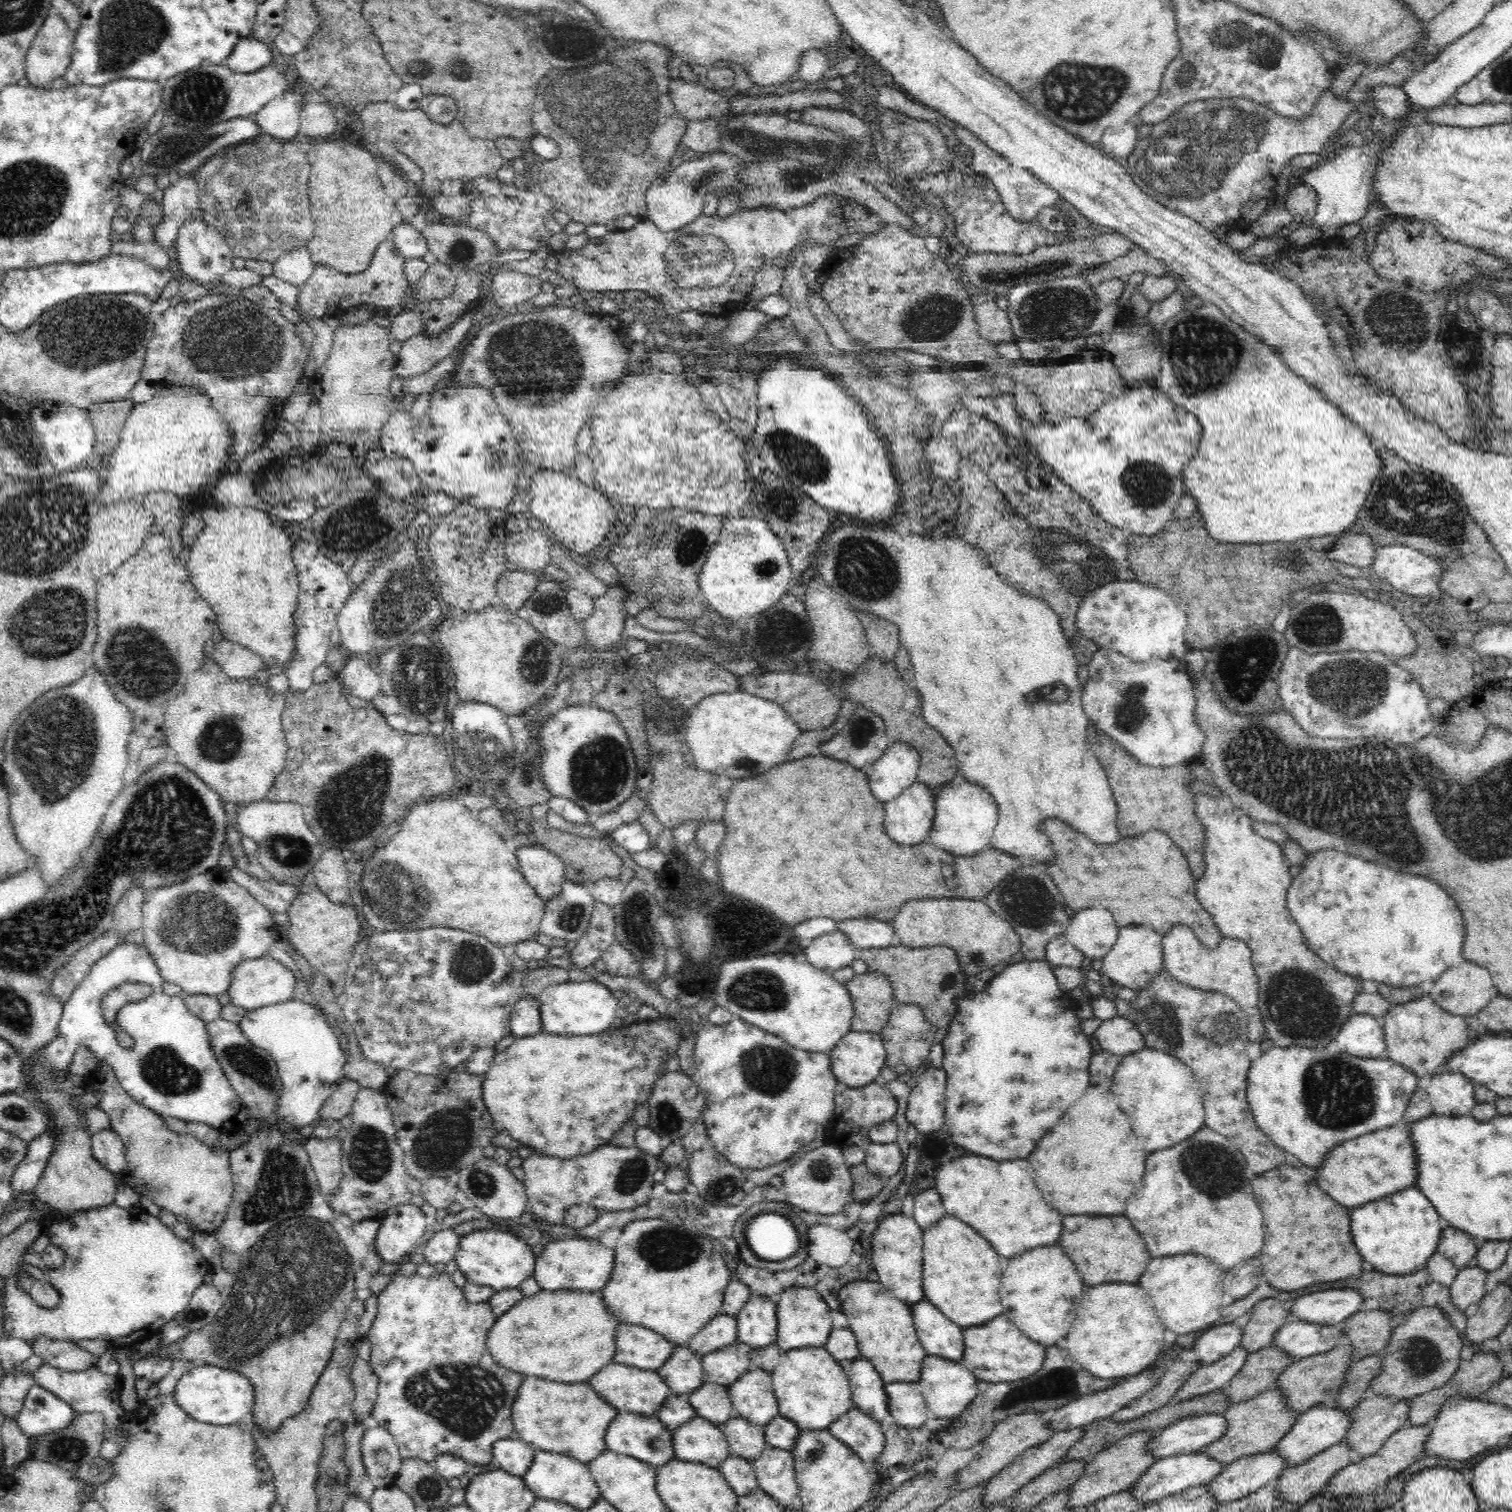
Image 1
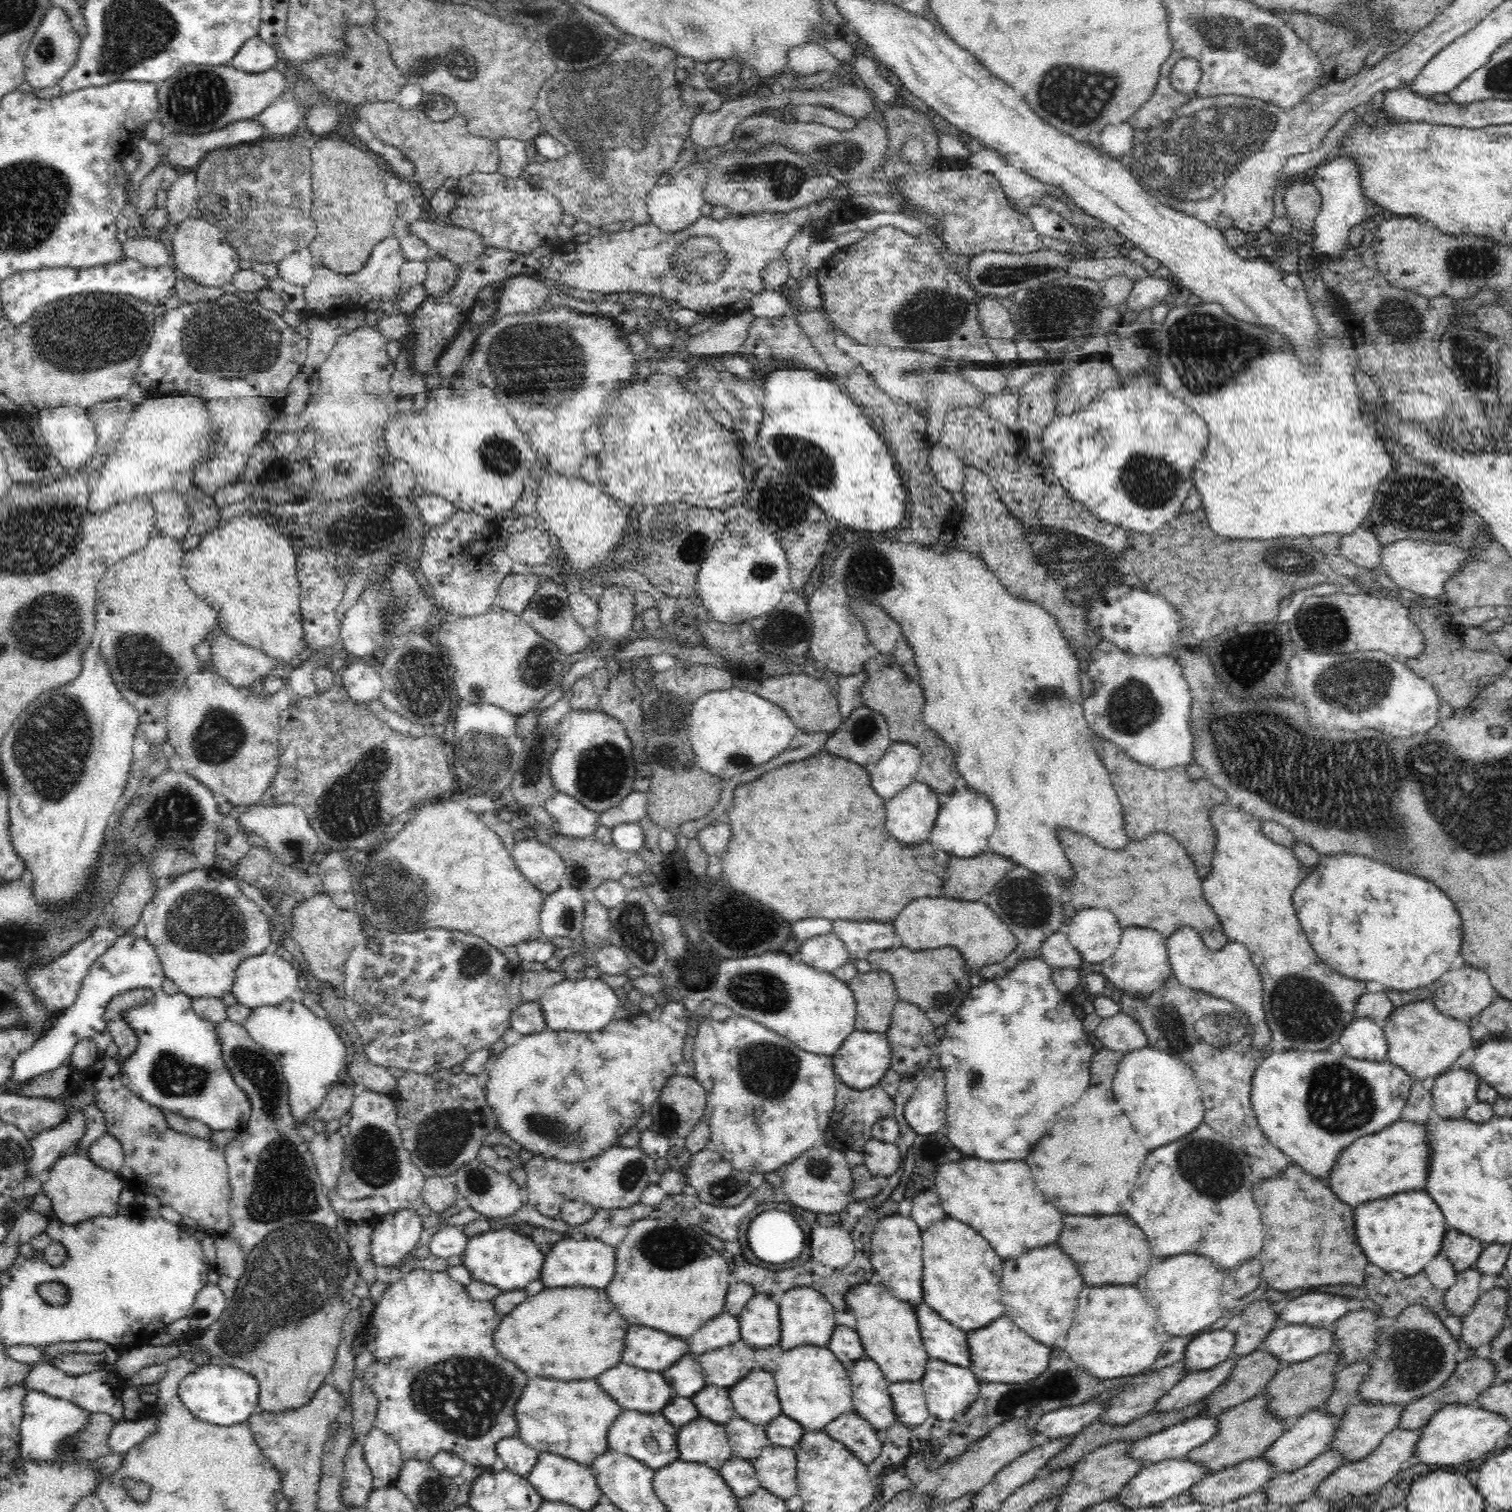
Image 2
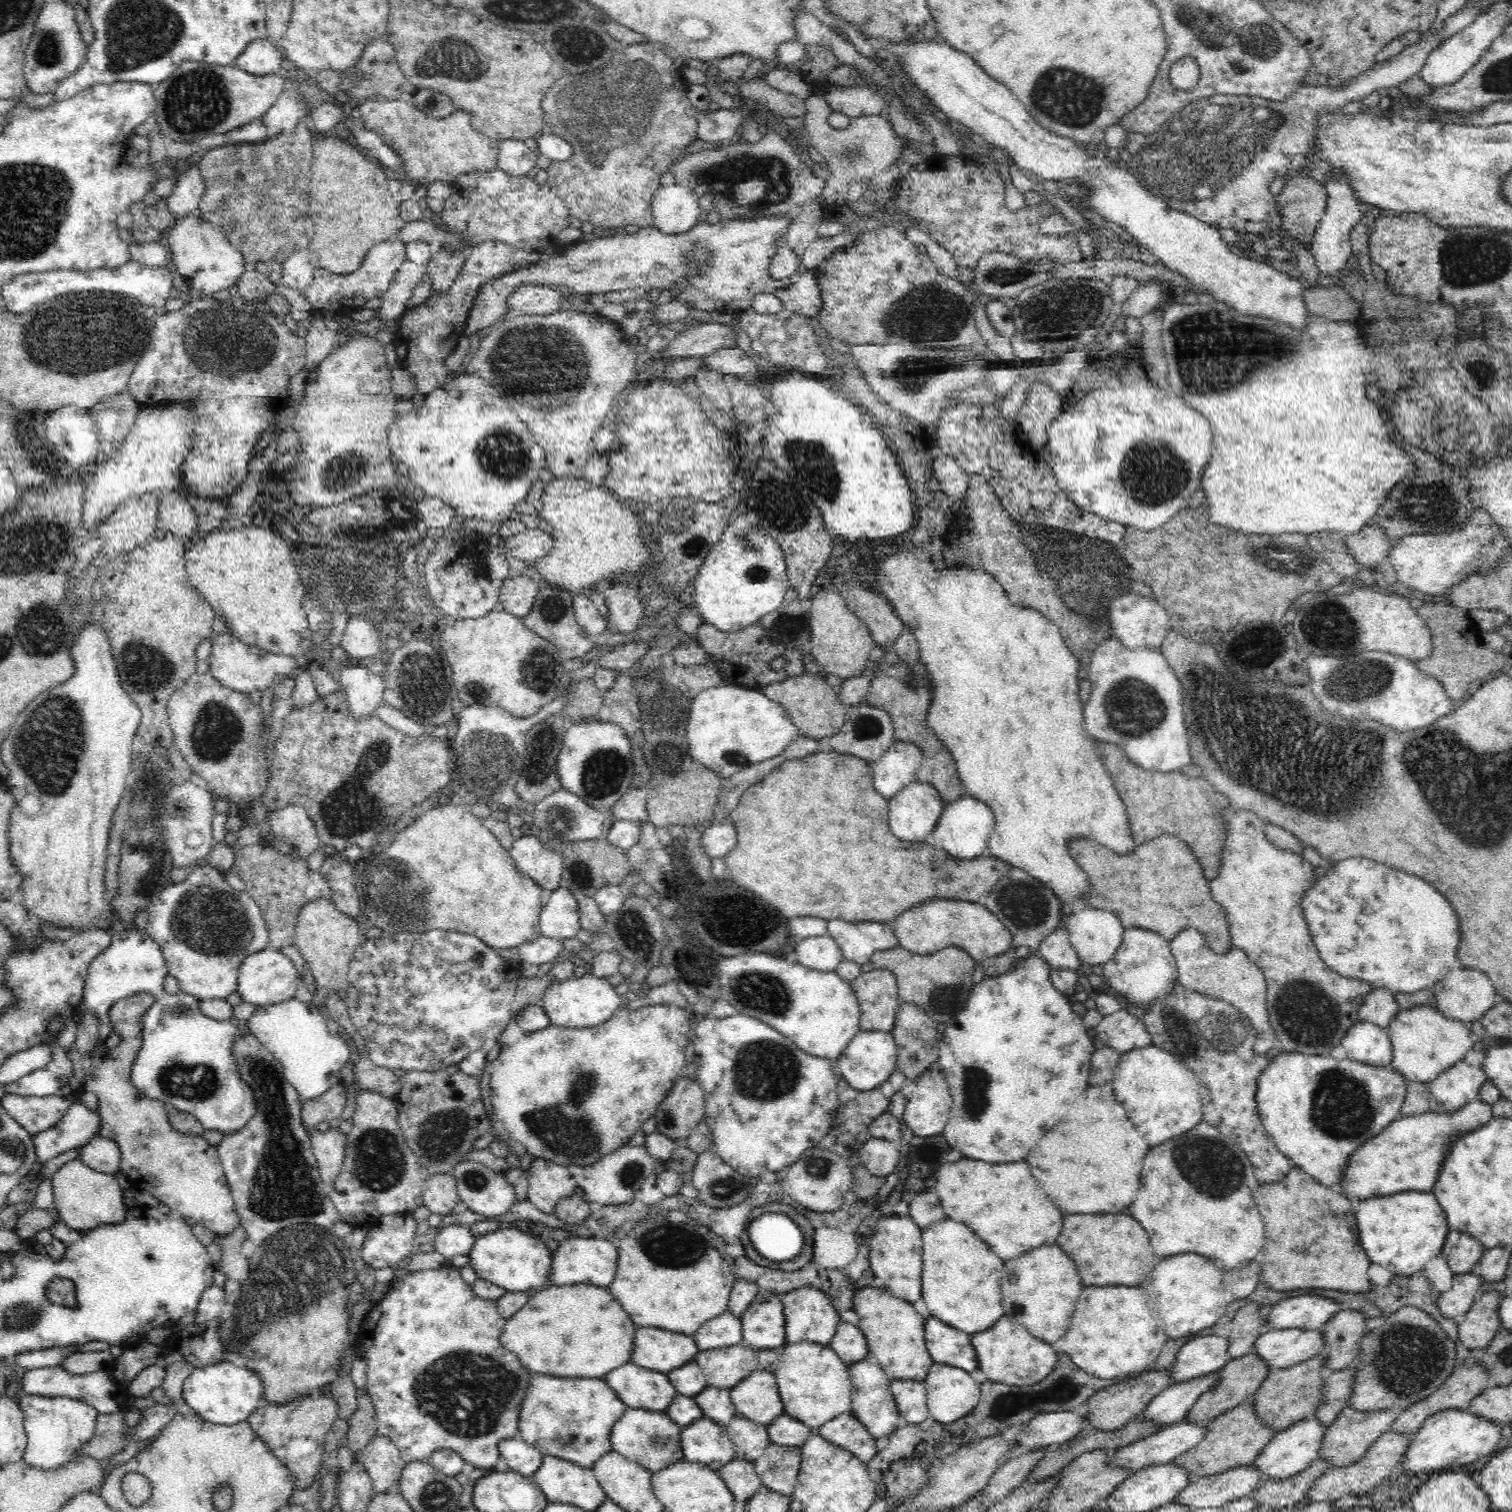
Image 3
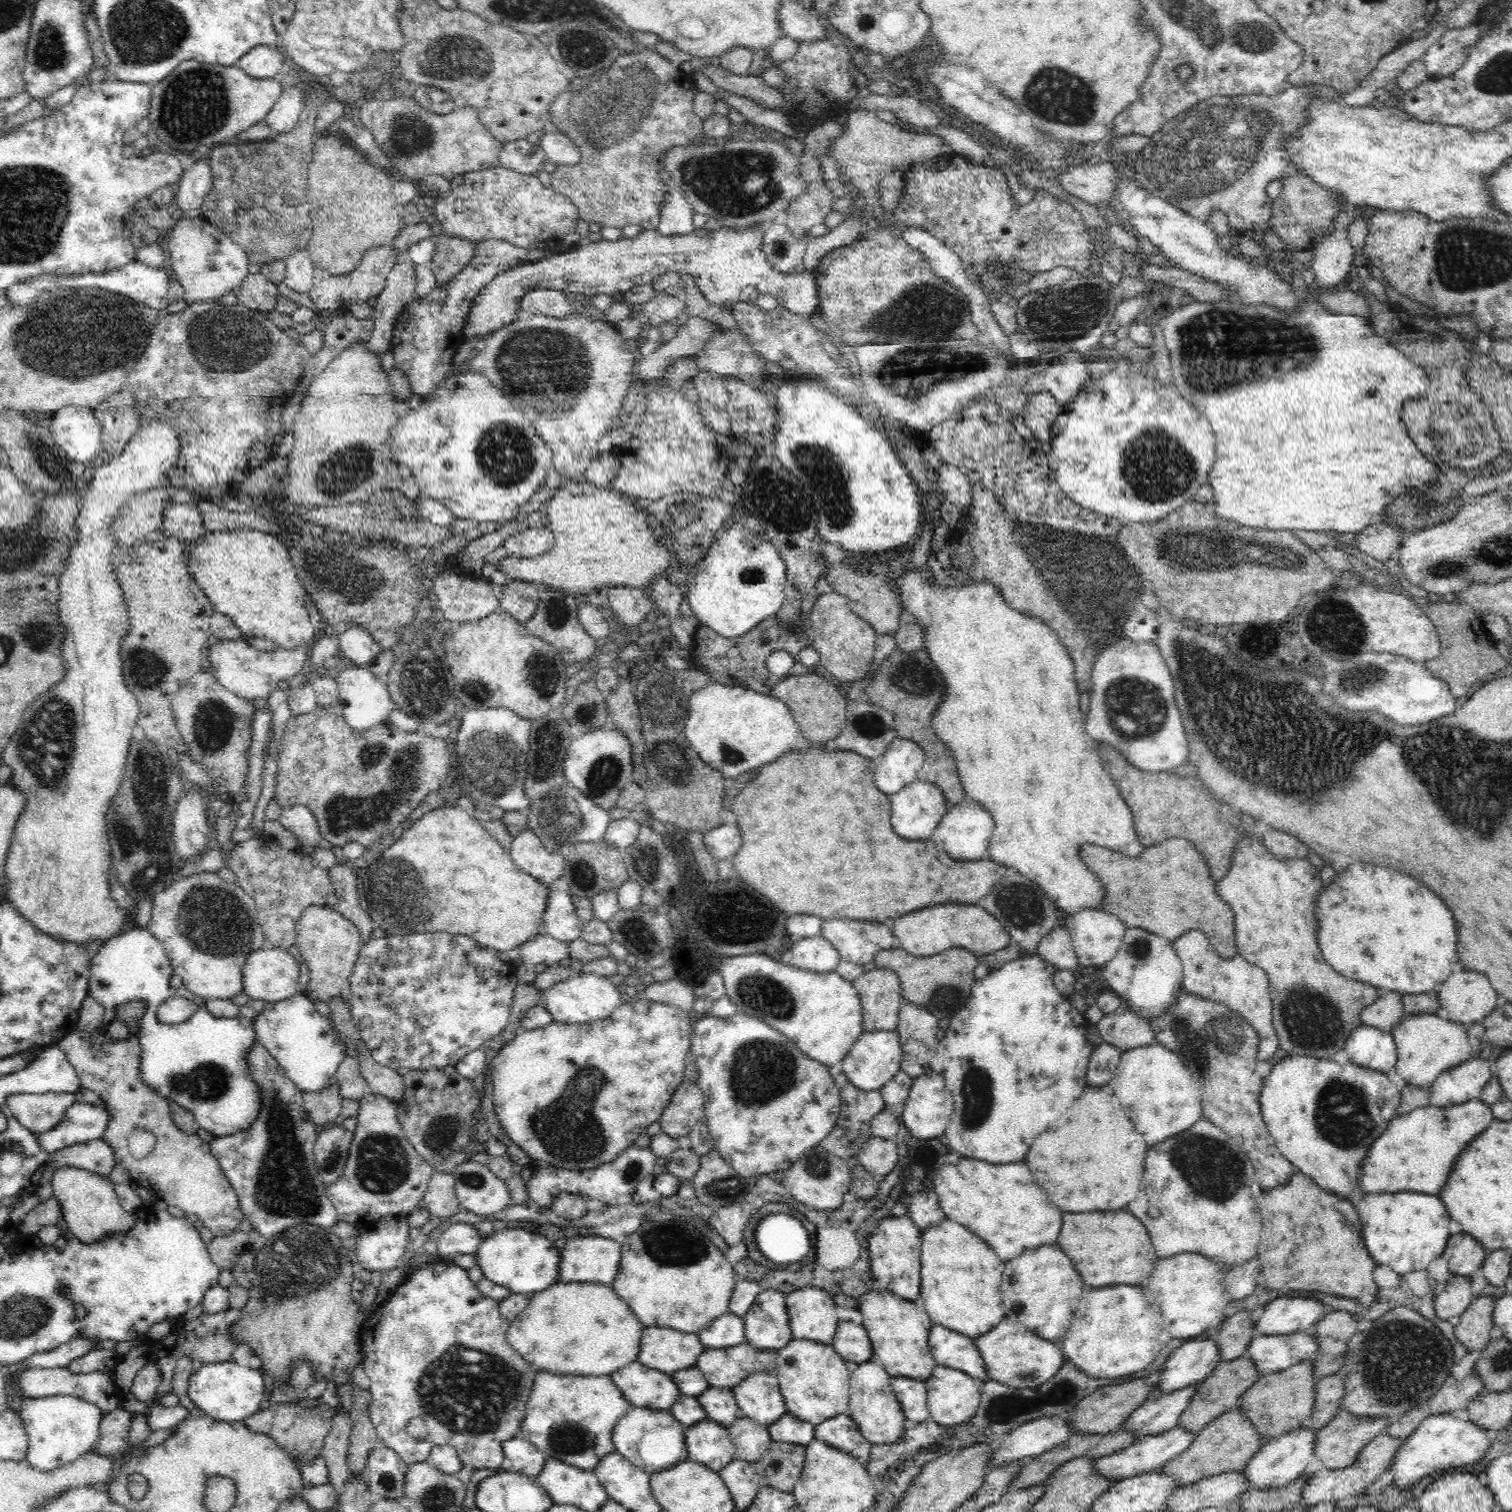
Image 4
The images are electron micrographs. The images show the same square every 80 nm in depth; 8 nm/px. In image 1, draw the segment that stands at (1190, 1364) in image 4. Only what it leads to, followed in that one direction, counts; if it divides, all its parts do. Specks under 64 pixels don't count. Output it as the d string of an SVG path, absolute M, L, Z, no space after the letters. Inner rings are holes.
M1224 1323L1216 1325L1201 1334L1193 1343L1198 1362L1210 1366L1229 1356L1242 1340L1243 1328L1239 1324Z

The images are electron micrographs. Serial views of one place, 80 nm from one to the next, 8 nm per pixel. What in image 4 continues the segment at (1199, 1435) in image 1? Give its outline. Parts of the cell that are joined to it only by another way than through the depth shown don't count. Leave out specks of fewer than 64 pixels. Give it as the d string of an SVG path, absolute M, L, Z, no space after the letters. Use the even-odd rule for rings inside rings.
M1176 1426L1168 1432L1162 1432L1157 1435L1143 1436L1135 1441L1134 1444L1128 1445L1128 1448L1120 1449L1113 1452L1111 1455L1100 1457L1095 1460L1094 1469L1112 1479L1112 1482L1121 1481L1130 1477L1135 1477L1140 1473L1154 1470L1155 1468L1161 1469L1166 1462L1172 1460L1175 1456L1186 1452L1190 1448L1190 1444L1194 1442L1195 1434Z

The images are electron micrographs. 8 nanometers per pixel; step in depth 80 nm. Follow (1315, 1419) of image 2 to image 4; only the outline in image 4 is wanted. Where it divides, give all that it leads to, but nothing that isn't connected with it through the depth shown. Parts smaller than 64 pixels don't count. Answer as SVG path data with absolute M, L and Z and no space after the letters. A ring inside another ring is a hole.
M1312 1426L1298 1427L1264 1443L1262 1448L1252 1456L1248 1466L1244 1468L1243 1472L1248 1479L1248 1486L1263 1490L1278 1490L1284 1484L1296 1480L1305 1472L1310 1460L1314 1457L1316 1436L1316 1430L1312 1429Z

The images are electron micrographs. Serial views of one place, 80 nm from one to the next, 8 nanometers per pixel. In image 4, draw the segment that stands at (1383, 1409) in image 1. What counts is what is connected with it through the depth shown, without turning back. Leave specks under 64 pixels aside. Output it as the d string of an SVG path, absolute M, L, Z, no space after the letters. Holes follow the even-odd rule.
M1339 1407L1339 1412L1328 1426L1316 1430L1316 1444L1314 1444L1314 1457L1322 1460L1328 1469L1343 1469L1354 1464L1358 1454L1374 1436L1384 1432L1390 1421L1388 1418L1369 1418L1368 1416L1355 1416L1348 1409Z

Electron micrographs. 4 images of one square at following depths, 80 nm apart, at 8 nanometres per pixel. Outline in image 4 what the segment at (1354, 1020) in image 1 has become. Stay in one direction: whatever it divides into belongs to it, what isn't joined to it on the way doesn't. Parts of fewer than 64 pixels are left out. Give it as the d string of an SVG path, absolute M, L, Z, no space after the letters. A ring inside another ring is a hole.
M1362 1024L1345 1038L1343 1050L1353 1063L1395 1076L1397 1048L1391 1031Z

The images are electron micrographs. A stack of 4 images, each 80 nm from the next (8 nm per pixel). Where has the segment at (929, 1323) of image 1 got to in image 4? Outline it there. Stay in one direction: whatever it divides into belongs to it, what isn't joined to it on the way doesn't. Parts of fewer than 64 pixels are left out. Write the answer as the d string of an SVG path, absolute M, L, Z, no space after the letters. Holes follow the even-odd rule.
M932 1323L928 1335L930 1351L937 1365L966 1372L974 1379L989 1381L984 1358L980 1355L975 1339Z

